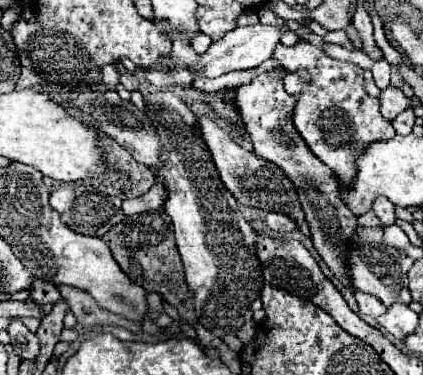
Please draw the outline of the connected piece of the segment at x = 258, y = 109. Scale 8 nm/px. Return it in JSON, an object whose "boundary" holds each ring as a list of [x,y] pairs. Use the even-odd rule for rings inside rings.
{"boundary":[[[277,68],[273,72],[257,76],[247,86],[239,86],[237,88],[237,108],[241,110],[241,116],[243,116],[245,128],[251,136],[255,154],[277,164],[287,174],[287,178],[295,184],[305,218],[311,228],[311,240],[313,240],[315,250],[325,260],[325,264],[335,272],[335,276],[347,288],[351,288],[349,278],[347,278],[345,250],[347,250],[347,240],[357,230],[357,218],[353,214],[349,214],[349,208],[341,202],[337,182],[333,180],[333,170],[329,170],[329,166],[325,166],[317,156],[313,156],[311,150],[305,146],[303,138],[297,134],[293,120],[291,120],[293,108],[295,108],[295,96],[285,92],[283,82],[281,82],[283,74],[285,74],[285,70]]]}

